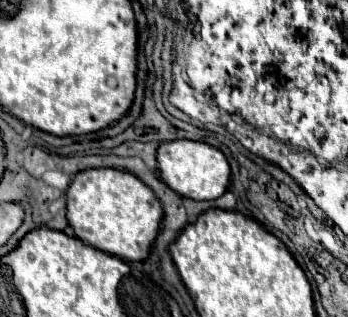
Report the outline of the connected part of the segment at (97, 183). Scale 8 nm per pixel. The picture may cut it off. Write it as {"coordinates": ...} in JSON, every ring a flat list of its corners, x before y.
{"coordinates":[[87,169,67,189,67,219,75,237,125,261,143,261,159,233,163,207,155,193,133,173,119,169]]}

